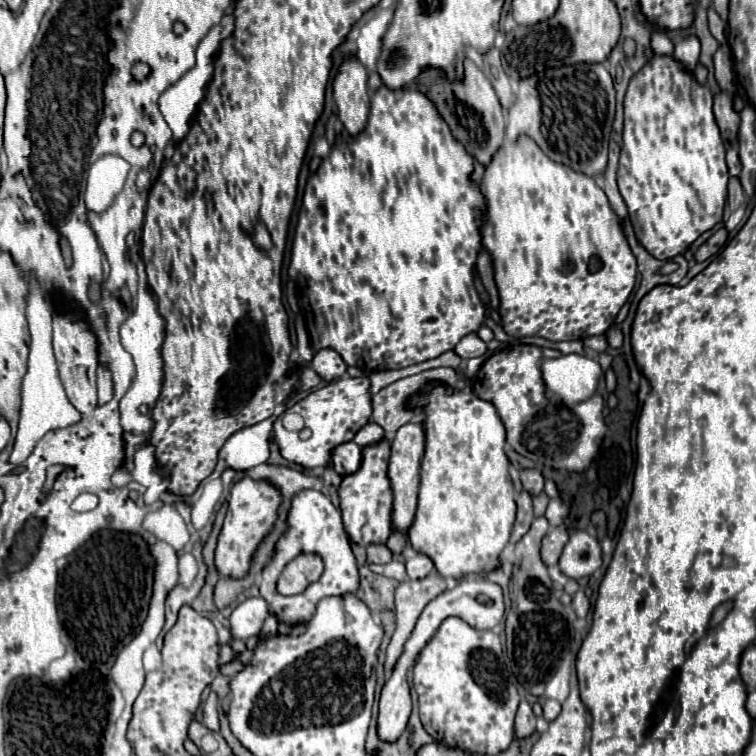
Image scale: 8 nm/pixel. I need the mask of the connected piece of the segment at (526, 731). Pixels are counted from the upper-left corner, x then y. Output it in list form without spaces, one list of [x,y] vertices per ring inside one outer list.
[[[526,700],[520,702],[520,708],[518,708],[518,714],[516,714],[516,722],[514,722],[514,736],[516,738],[528,738],[536,728],[536,716],[530,708],[530,704]]]

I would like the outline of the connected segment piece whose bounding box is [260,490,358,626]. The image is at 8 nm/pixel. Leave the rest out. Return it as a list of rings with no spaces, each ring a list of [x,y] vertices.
[[[318,490],[298,492],[292,498],[288,516],[286,516],[286,524],[288,524],[288,530],[280,534],[280,538],[274,546],[274,556],[262,570],[260,594],[268,602],[270,610],[276,614],[278,620],[294,626],[298,622],[308,622],[310,616],[314,614],[316,604],[324,596],[314,596],[314,604],[300,604],[302,596],[290,596],[290,598],[288,596],[276,596],[276,580],[278,580],[280,572],[284,570],[286,560],[292,560],[302,552],[320,552],[320,558],[324,560],[324,566],[326,566],[324,574],[322,574],[322,582],[326,586],[330,586],[330,596],[340,596],[340,594],[346,594],[346,592],[354,592],[358,588],[358,566],[356,566],[356,558],[350,550],[348,536],[344,532],[340,510],[334,508],[330,498],[324,496],[322,492],[318,492]]]

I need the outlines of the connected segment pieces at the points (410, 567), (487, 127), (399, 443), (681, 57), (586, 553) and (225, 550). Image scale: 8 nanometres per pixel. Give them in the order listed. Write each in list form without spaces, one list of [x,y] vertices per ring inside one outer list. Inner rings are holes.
[[[414,554],[412,558],[406,560],[406,570],[412,580],[426,578],[434,570],[434,562],[426,554]]]
[[[470,60],[464,62],[464,82],[446,82],[442,72],[438,70],[426,70],[418,78],[420,90],[436,104],[442,118],[448,122],[452,134],[456,140],[464,144],[468,154],[474,156],[480,164],[490,164],[494,152],[502,146],[506,120],[498,102],[498,96],[490,84],[490,80],[478,70]]]
[[[404,424],[398,428],[396,438],[392,442],[392,454],[388,464],[388,478],[392,484],[392,528],[406,534],[408,528],[414,522],[416,516],[416,500],[418,500],[418,472],[420,472],[420,460],[424,454],[424,428],[422,424]]]
[[[688,36],[684,40],[678,40],[674,44],[674,54],[672,54],[686,70],[694,70],[698,64],[698,56],[700,56],[700,42],[696,36]]]
[[[584,530],[570,534],[570,540],[564,546],[564,552],[558,562],[562,574],[568,578],[584,578],[602,566],[602,550],[594,536]]]
[[[244,476],[240,482],[232,486],[230,500],[228,500],[228,512],[224,518],[224,528],[218,536],[218,548],[216,548],[216,566],[220,574],[240,578],[248,572],[250,558],[256,546],[272,530],[278,506],[280,506],[280,492],[268,482],[256,482]]]

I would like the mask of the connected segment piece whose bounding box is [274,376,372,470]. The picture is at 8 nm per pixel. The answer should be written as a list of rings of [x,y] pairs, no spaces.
[[[344,376],[344,378],[324,386],[324,388],[318,388],[318,390],[310,392],[310,396],[306,396],[304,400],[296,402],[290,408],[290,412],[298,412],[304,418],[306,428],[312,430],[312,436],[308,440],[300,440],[296,432],[288,432],[282,426],[280,418],[274,422],[274,436],[276,436],[276,442],[280,446],[282,456],[288,462],[294,462],[294,464],[310,468],[310,470],[332,466],[330,452],[338,444],[344,444],[346,440],[354,440],[358,430],[364,428],[366,424],[370,424],[370,418],[372,418],[372,404],[370,404],[370,400],[372,400],[370,380],[366,376],[362,376],[362,378],[348,378],[348,376]]]

